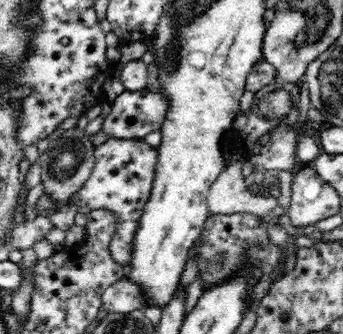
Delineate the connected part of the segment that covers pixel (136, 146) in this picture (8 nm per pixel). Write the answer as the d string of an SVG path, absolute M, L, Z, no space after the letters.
M109 138L94 148L94 167L87 182L77 192L78 212L87 214L107 209L117 215L119 227L113 234L110 254L113 260L126 266L135 244L135 231L147 204L154 181L158 149L139 138Z

